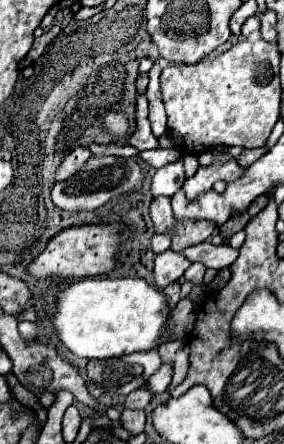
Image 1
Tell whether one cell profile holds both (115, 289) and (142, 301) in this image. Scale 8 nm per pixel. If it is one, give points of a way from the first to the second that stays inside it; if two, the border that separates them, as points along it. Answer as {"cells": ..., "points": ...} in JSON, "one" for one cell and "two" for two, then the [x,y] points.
{"cells":"one","points":[[116,282]]}

